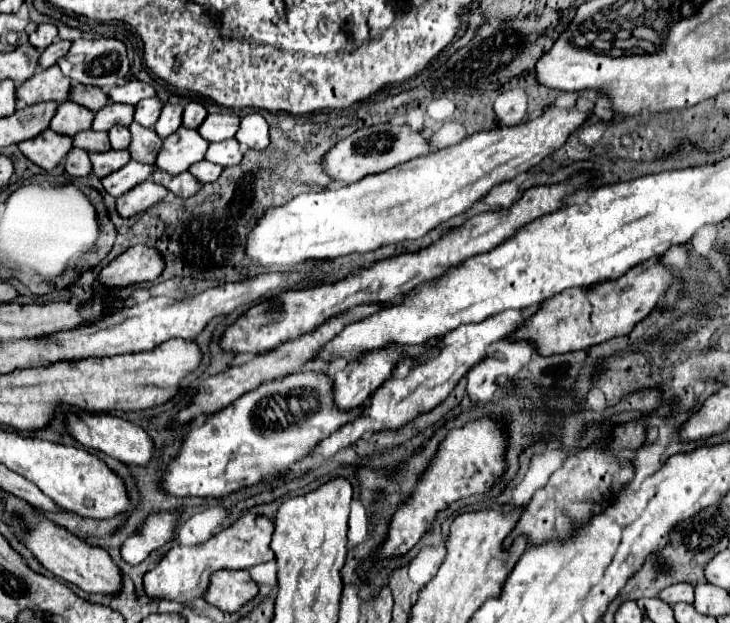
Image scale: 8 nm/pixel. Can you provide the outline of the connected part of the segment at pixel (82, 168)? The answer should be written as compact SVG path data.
M72 149L68 155L66 155L66 163L64 163L66 171L72 175L72 177L86 177L92 167L90 167L90 155L88 151L82 151L82 149Z

